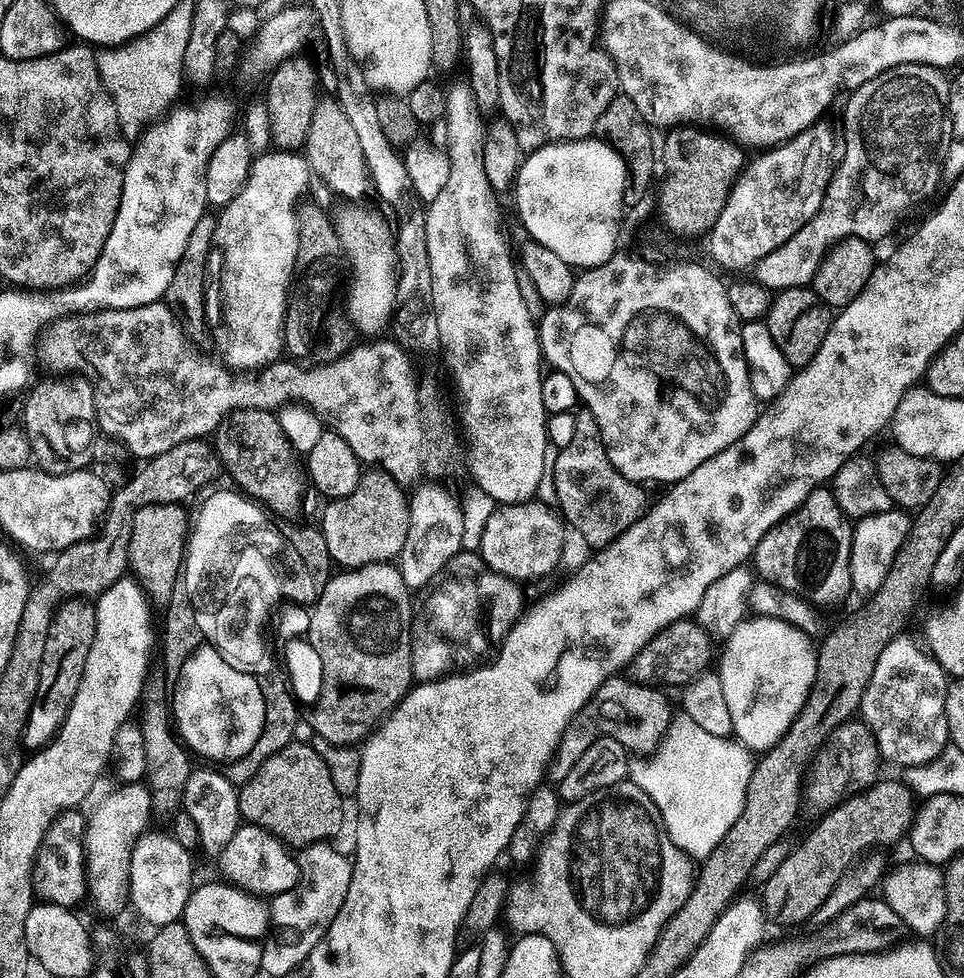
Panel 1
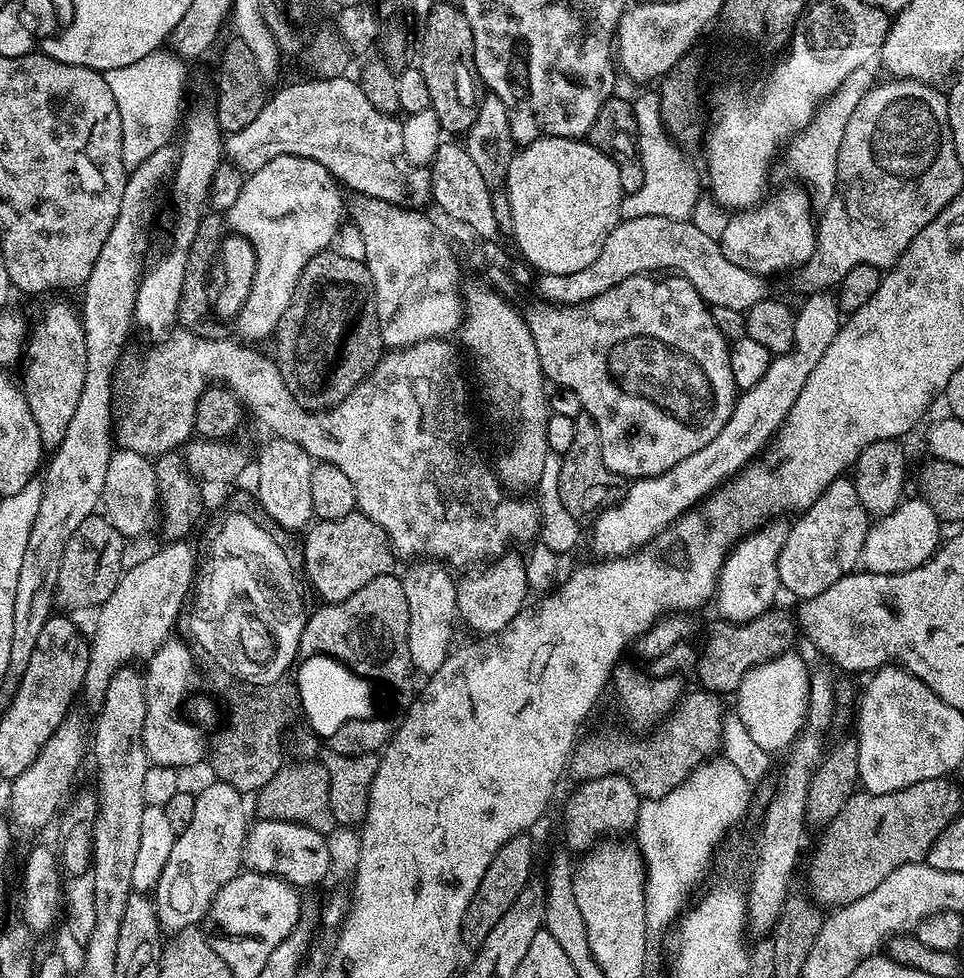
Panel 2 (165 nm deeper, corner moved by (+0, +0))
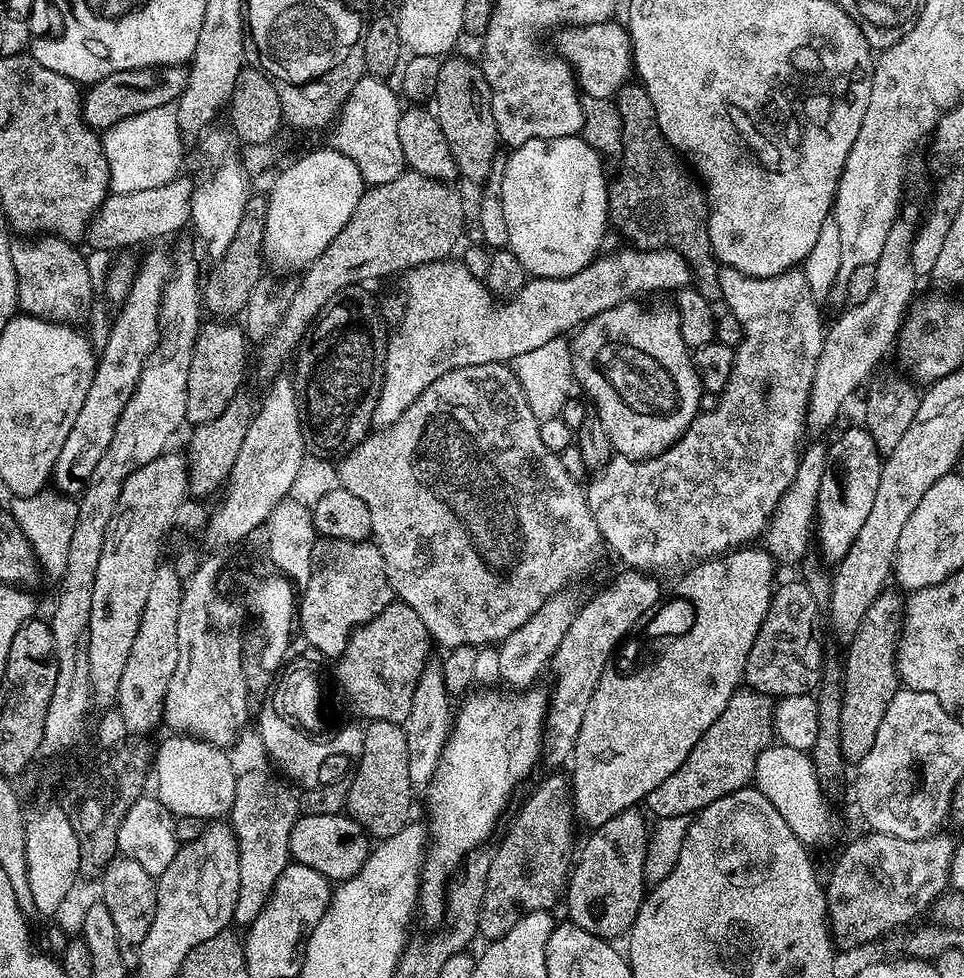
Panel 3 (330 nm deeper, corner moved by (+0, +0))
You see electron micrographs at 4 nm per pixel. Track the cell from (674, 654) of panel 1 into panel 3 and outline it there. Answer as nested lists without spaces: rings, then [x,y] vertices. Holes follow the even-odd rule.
[[[796,580],[781,583],[773,591],[772,605],[746,658],[743,683],[764,696],[807,696],[819,685],[824,674],[826,657],[820,641],[822,608],[814,594],[810,594],[807,584]]]

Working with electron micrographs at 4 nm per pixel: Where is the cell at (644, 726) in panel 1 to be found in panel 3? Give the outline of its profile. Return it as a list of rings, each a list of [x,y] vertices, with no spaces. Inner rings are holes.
[[[747,686],[737,688],[730,698],[730,702],[726,702],[726,708],[722,710],[722,714],[718,714],[714,726],[710,726],[710,730],[706,730],[706,734],[702,734],[698,746],[694,746],[694,750],[690,750],[686,762],[682,762],[678,771],[670,774],[670,778],[666,778],[666,782],[662,782],[662,786],[650,790],[646,801],[646,808],[649,808],[647,811],[649,813],[652,811],[653,817],[661,820],[675,816],[691,817],[706,806],[710,806],[710,802],[718,802],[718,798],[726,798],[726,794],[734,794],[740,788],[749,787],[750,781],[756,774],[758,754],[762,754],[762,750],[766,750],[774,740],[773,711],[773,697],[764,696],[761,692],[755,692]]]

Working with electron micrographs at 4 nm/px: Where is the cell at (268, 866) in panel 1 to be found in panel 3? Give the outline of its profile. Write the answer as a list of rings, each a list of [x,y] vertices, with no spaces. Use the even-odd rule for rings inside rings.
[[[300,814],[290,831],[289,854],[295,863],[318,870],[330,882],[348,880],[361,870],[370,851],[370,837],[358,821],[347,814]]]

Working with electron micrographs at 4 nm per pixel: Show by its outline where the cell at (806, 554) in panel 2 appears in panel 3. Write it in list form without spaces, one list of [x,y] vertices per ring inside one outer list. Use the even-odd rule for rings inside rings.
[[[857,426],[846,429],[836,441],[828,444],[828,462],[816,499],[814,540],[820,543],[819,555],[825,561],[839,562],[848,553],[850,546],[854,546],[854,538],[858,538],[858,530],[862,530],[874,506],[882,457],[868,429]]]

